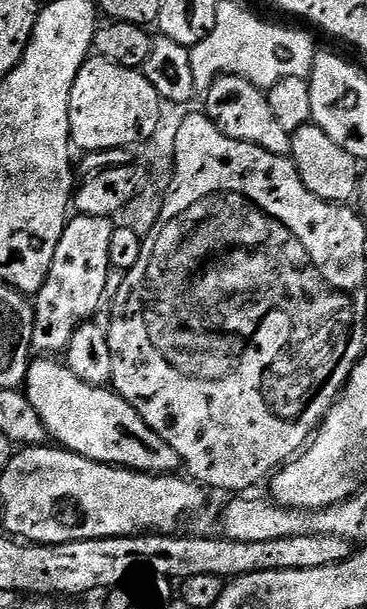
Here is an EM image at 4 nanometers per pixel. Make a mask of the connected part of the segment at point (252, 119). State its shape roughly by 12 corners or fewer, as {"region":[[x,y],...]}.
{"region":[[218,76],[203,111],[223,134],[289,156],[268,95],[242,76]]}

